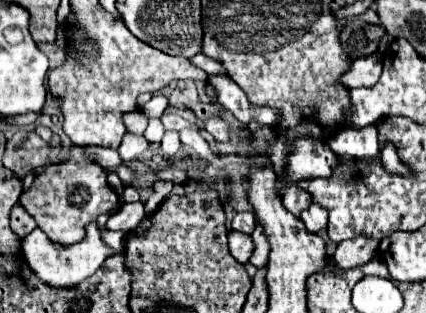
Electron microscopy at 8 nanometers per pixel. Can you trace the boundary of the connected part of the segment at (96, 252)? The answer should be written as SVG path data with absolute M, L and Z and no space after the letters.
M89 223L87 225L87 237L85 241L65 247L61 251L51 247L51 241L47 239L47 235L41 229L33 229L25 239L23 239L23 257L29 265L29 269L47 285L57 287L57 289L71 289L75 285L79 285L81 281L89 279L101 265L103 261L115 251L111 251L109 247L105 247L99 239L99 229L97 223Z

